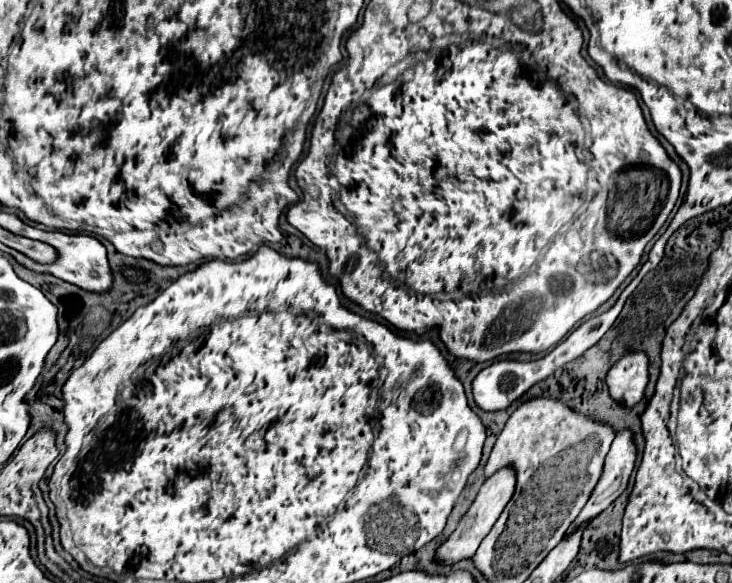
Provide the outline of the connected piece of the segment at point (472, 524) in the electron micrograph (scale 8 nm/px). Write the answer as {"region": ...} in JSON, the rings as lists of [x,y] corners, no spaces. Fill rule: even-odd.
{"region":[[[500,470],[500,472],[496,472],[492,478],[488,478],[488,480],[482,484],[482,488],[480,488],[476,500],[472,502],[470,510],[462,516],[458,528],[456,528],[456,530],[450,534],[450,538],[436,550],[436,558],[434,558],[436,564],[452,566],[452,564],[456,564],[456,562],[460,562],[460,560],[472,558],[472,554],[478,550],[480,542],[482,542],[484,536],[492,530],[492,526],[496,524],[496,520],[498,520],[498,516],[502,514],[504,506],[506,506],[508,500],[512,498],[512,494],[514,494],[514,482],[516,482],[516,480],[514,480],[512,470]]]}

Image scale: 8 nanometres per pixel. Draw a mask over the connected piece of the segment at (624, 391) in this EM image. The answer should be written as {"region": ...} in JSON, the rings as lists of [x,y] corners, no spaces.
{"region":[[[644,352],[624,354],[606,376],[610,398],[618,404],[632,408],[644,398],[648,384],[648,358]]]}

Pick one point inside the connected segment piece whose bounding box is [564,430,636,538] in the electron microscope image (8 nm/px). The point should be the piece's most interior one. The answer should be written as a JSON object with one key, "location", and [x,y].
{"location":[619,463]}

